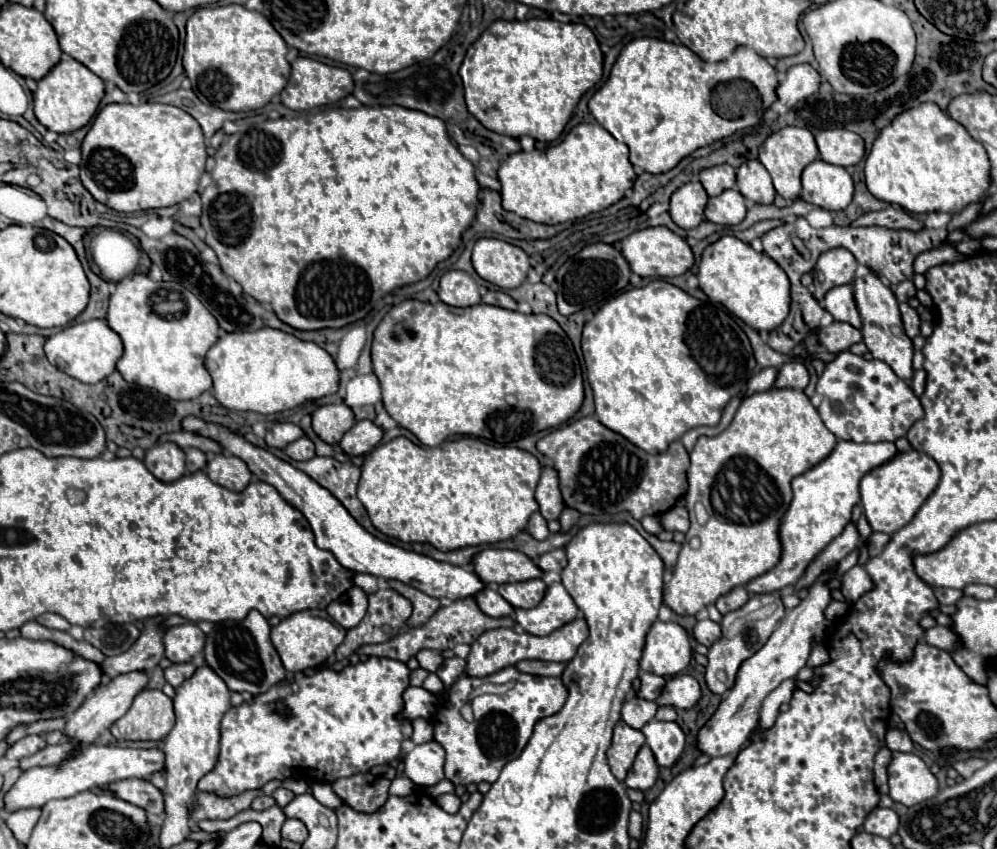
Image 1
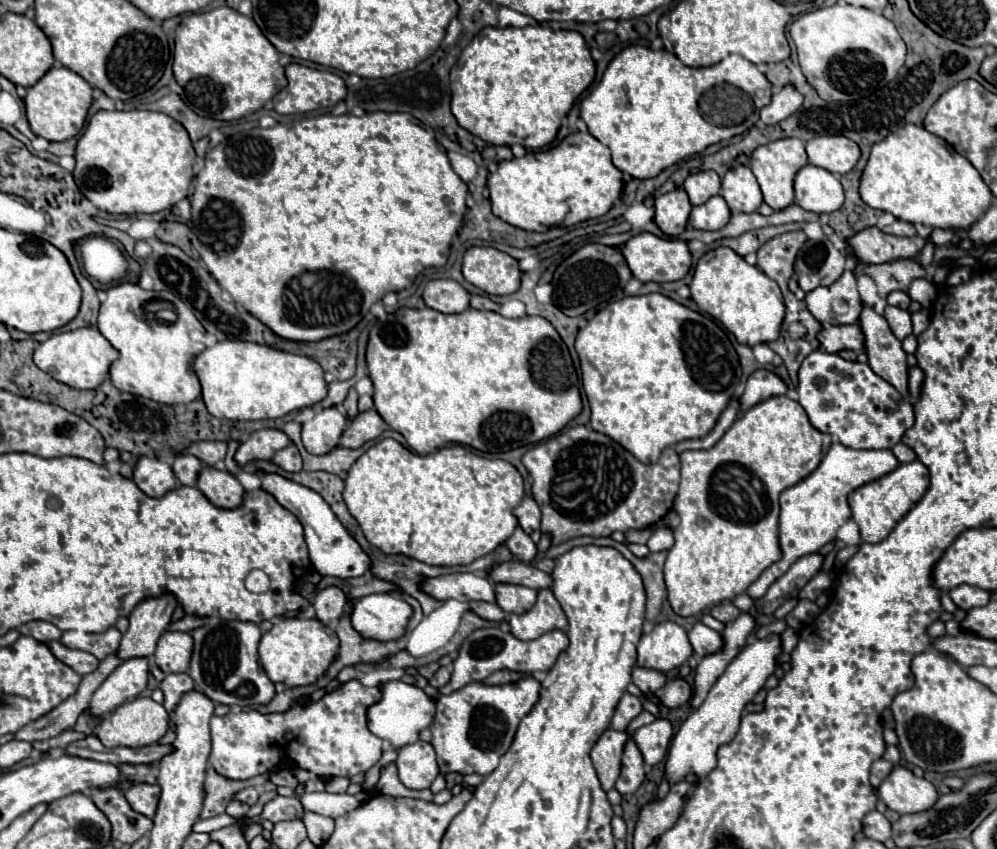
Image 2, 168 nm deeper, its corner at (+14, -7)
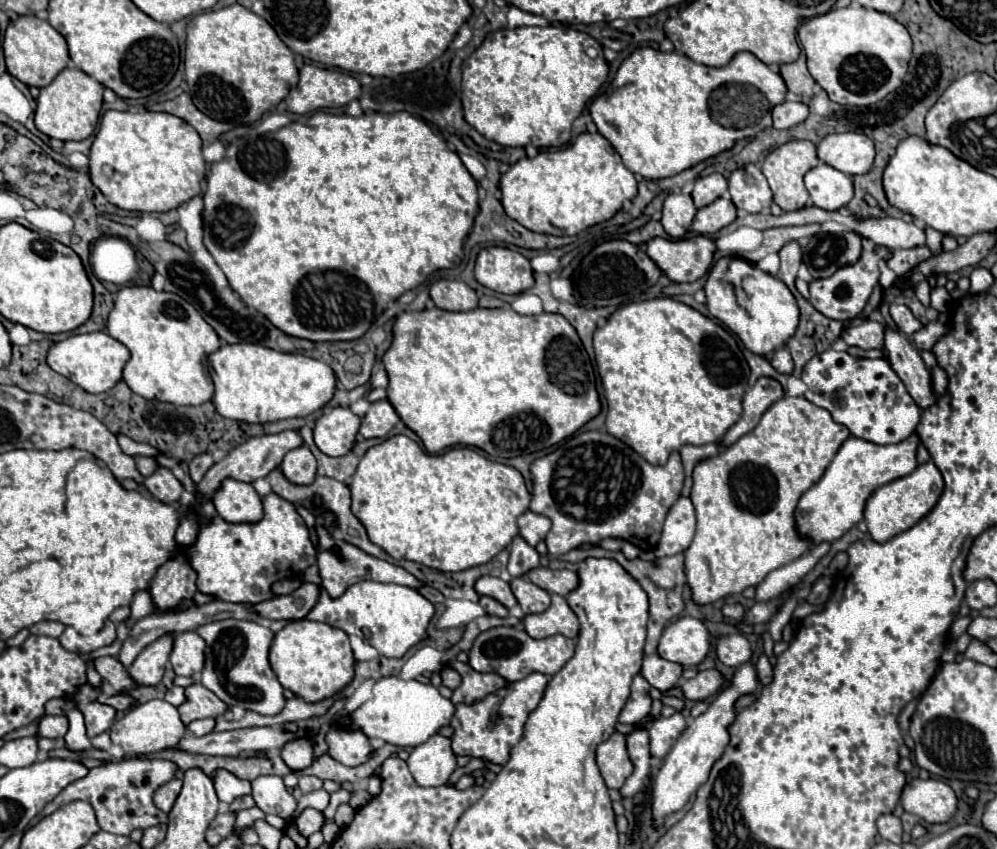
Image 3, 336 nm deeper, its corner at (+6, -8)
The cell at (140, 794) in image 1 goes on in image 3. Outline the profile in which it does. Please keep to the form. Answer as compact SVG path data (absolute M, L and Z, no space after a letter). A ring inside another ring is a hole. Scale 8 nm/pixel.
M171 779L171 781L165 783L163 787L159 787L159 789L155 791L155 795L153 795L155 805L157 805L161 811L169 813L169 809L173 807L173 801L177 799L177 793L181 793L181 785L183 785L181 779Z

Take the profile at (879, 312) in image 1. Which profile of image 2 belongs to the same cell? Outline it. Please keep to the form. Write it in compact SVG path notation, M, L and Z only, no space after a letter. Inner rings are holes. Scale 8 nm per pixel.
M863 304L859 326L865 338L867 364L899 394L907 396L907 354L903 352L901 342L893 336L885 316Z

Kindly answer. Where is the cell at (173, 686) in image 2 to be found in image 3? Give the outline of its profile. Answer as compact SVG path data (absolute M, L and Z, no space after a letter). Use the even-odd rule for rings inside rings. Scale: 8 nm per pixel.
M195 683L185 689L187 701L179 707L181 721L189 725L195 719L205 719L205 717L217 717L227 711L227 705L209 689L205 689L201 683Z

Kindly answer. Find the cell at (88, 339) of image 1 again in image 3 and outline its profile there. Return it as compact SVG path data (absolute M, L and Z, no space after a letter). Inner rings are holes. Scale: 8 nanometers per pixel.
M107 331L71 335L65 341L55 343L47 353L49 367L57 371L59 375L71 379L75 385L79 385L87 393L109 391L117 381L121 381L121 373L127 361L129 361L129 349L117 339L113 339Z

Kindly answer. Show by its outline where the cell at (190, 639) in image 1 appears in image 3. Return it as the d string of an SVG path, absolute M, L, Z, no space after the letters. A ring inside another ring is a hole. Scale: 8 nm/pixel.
M195 631L177 633L169 661L177 675L199 673L205 665L205 641Z

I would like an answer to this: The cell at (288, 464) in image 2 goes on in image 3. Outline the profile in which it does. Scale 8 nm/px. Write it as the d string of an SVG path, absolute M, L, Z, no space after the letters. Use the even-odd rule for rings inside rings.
M301 445L283 457L281 471L289 479L289 483L309 485L317 477L317 461L313 453L305 445Z

